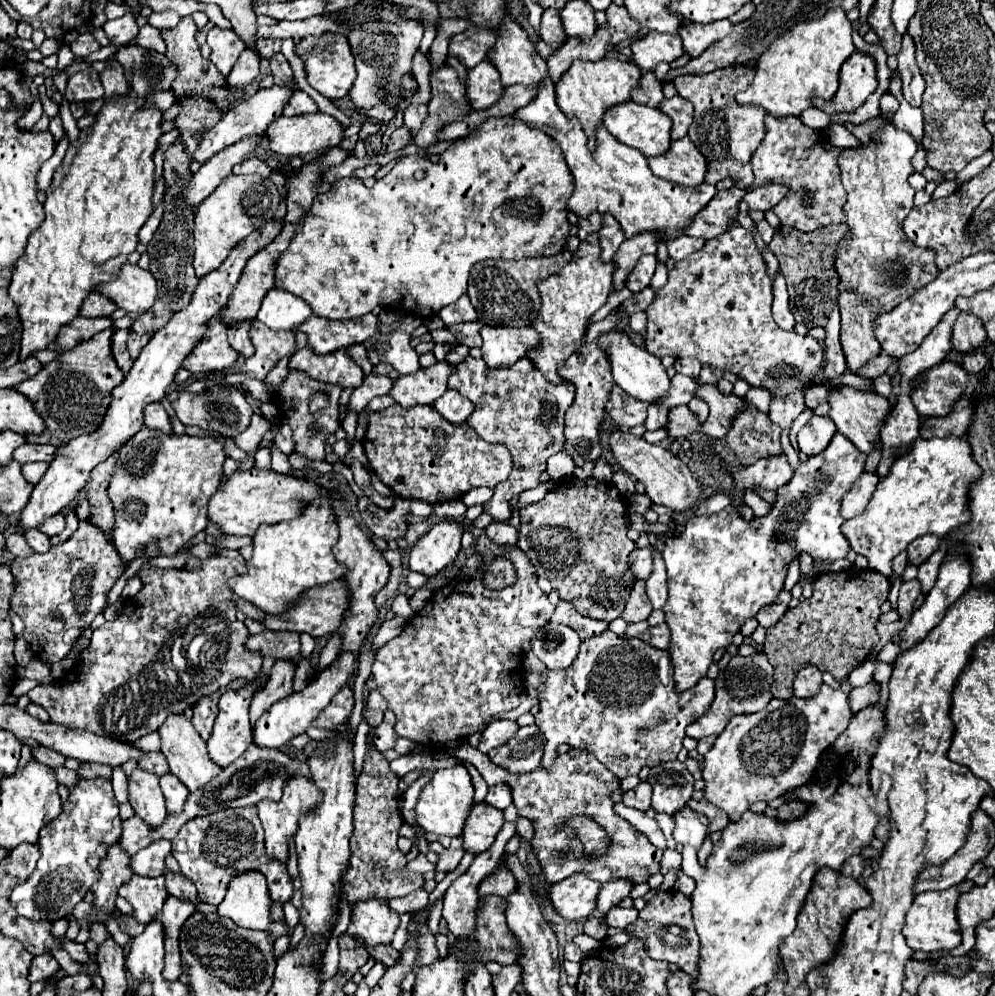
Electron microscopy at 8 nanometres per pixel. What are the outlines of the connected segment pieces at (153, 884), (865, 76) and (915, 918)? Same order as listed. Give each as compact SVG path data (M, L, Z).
M134 876L130 882L120 886L118 894L132 904L134 918L140 924L152 922L156 912L164 906L166 898L170 896L164 886L164 876L158 878Z
M856 50L840 70L840 88L830 102L818 102L820 110L828 114L834 112L854 112L866 98L878 88L876 60L868 52Z
M960 882L958 886L952 886L948 890L940 892L924 892L914 898L914 906L906 914L906 926L904 936L912 950L924 950L924 952L938 952L938 950L954 950L960 940L960 926L956 918L956 904L964 892L968 892L974 884L972 882Z

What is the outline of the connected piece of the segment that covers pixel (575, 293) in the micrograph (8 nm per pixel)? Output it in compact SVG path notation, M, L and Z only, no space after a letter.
M592 234L592 238L580 242L574 260L568 266L564 266L558 274L538 282L538 290L542 296L542 310L538 312L538 320L534 320L534 328L540 334L542 342L538 350L530 352L530 358L534 360L538 370L542 370L546 378L550 378L550 382L554 384L566 382L558 374L558 370L570 356L578 354L582 338L590 324L590 316L608 300L608 294L612 290L612 274L614 264L602 262L598 234Z

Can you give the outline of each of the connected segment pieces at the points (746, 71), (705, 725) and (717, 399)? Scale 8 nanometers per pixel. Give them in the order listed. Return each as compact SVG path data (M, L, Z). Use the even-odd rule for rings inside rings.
M738 64L738 66L720 68L702 76L684 74L674 80L678 94L694 104L694 122L690 126L688 136L704 154L710 166L706 174L706 182L710 184L732 178L736 180L738 188L746 188L754 180L754 174L750 168L750 154L758 148L758 144L762 142L766 134L766 124L764 124L766 110L746 108L736 102L736 94L752 82L754 72L756 72L754 66Z
M756 652L752 656L740 656L740 654L732 656L728 666L716 678L716 698L714 698L712 706L708 708L708 712L704 716L700 716L696 722L692 722L686 728L686 734L696 740L700 740L704 736L712 736L712 734L718 736L732 716L752 714L752 712L766 708L766 704L774 698L772 690L770 690L772 682L774 682L774 666L768 662L766 654Z
M710 384L698 386L696 396L700 396L710 406L710 416L702 432L706 432L712 438L726 438L726 434L732 430L734 418L746 410L746 402L742 398L734 394L724 396L716 386Z

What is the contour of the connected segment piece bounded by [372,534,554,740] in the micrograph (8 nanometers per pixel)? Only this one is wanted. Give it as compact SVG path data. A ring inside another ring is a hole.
M482 534L476 538L474 552L482 556L482 564L476 574L456 574L454 580L434 590L426 606L406 620L406 628L376 652L372 678L378 686L378 692L388 702L388 708L392 708L396 714L394 728L398 736L410 740L462 740L470 734L484 732L496 714L508 712L520 704L520 692L524 688L522 644L526 640L532 642L542 626L550 622L554 606L538 588L536 570L518 546L500 546ZM496 558L506 558L512 562L516 570L516 584L500 590L492 590L484 584L486 570Z

